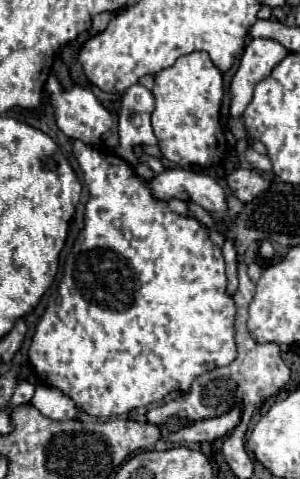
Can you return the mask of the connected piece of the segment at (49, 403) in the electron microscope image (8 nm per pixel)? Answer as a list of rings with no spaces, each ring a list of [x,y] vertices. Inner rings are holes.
[[[37,385],[35,393],[37,393],[37,405],[45,405],[45,415],[47,417],[57,419],[57,421],[77,417],[79,409],[59,389],[47,387],[47,385]]]

